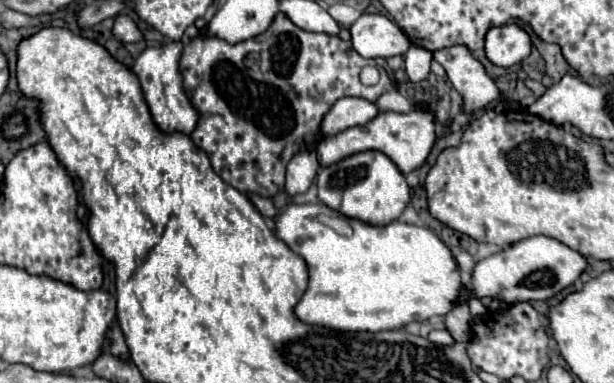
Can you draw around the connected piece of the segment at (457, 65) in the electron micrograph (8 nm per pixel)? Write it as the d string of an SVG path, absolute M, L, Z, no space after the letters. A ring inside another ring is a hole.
M448 46L436 50L434 60L446 68L450 82L464 98L466 112L480 110L492 100L502 98L496 82L486 74L484 66L470 54L470 50L466 50L466 46Z

